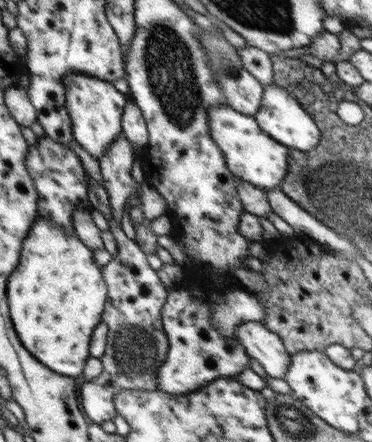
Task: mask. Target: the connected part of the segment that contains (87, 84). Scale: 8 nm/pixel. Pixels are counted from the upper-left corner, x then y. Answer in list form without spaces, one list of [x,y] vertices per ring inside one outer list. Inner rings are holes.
[[[70,74],[64,76],[66,84],[65,105],[71,124],[73,140],[75,140],[94,160],[99,161],[105,151],[122,135],[121,119],[128,97],[116,90],[109,82],[86,76],[86,74]]]

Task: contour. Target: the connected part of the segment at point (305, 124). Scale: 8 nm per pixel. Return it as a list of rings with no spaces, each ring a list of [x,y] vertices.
[[[274,82],[263,87],[261,108],[253,118],[267,136],[288,149],[308,152],[308,150],[314,150],[320,144],[320,127],[312,120],[310,113],[306,113],[301,108],[301,104],[298,104],[298,100],[290,92],[286,92],[284,88],[280,88]]]

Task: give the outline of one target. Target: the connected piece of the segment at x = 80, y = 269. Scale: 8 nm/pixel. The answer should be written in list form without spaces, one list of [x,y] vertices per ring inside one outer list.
[[[38,217],[24,239],[19,260],[20,264],[8,278],[6,294],[10,316],[22,344],[50,370],[69,377],[80,376],[90,358],[90,336],[102,320],[108,294],[108,285],[100,272],[101,267],[94,261],[93,251],[78,239],[75,232],[66,233],[50,219]]]

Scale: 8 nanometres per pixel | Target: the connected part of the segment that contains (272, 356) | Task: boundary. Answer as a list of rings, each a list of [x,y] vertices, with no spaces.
[[[246,320],[238,324],[236,338],[244,345],[248,356],[262,364],[267,376],[284,379],[291,354],[277,334],[260,321]]]

